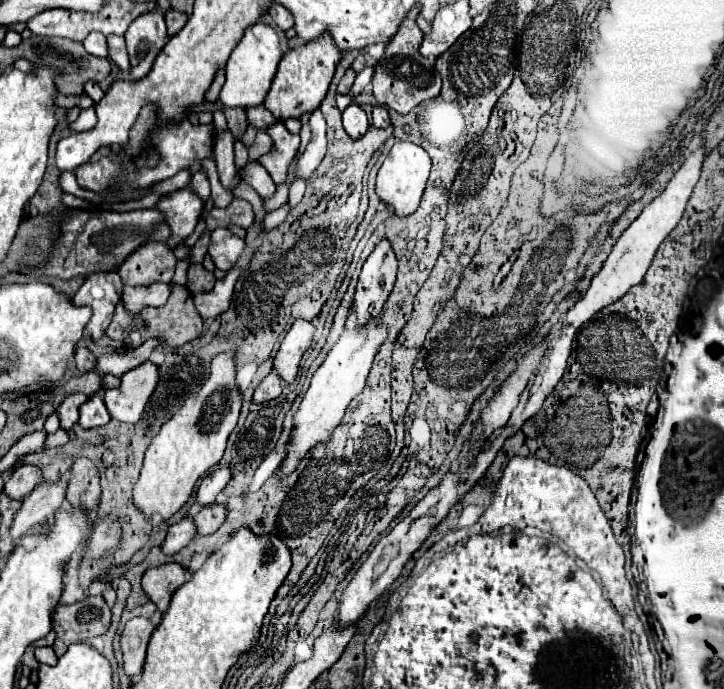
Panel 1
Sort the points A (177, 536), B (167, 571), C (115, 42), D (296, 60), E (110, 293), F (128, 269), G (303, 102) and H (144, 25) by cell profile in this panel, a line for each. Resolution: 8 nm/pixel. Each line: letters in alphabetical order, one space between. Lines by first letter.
A
B
C
D G
E
F
H

